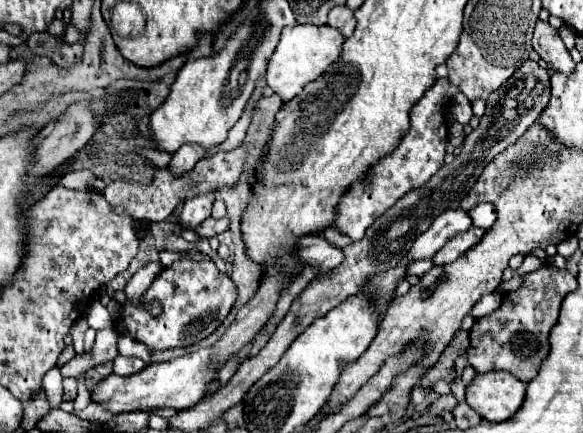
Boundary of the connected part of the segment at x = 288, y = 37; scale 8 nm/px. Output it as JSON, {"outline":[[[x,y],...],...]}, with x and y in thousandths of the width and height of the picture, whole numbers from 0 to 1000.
{"outline":[[[515,55],[501,65],[484,69],[480,102],[473,106],[463,143],[460,143],[460,166],[456,166],[456,189],[460,199],[484,226],[484,231],[501,231],[508,217],[515,217],[518,199],[528,189],[542,185],[587,120],[590,83],[583,69],[569,60],[539,60],[539,55]]]}

